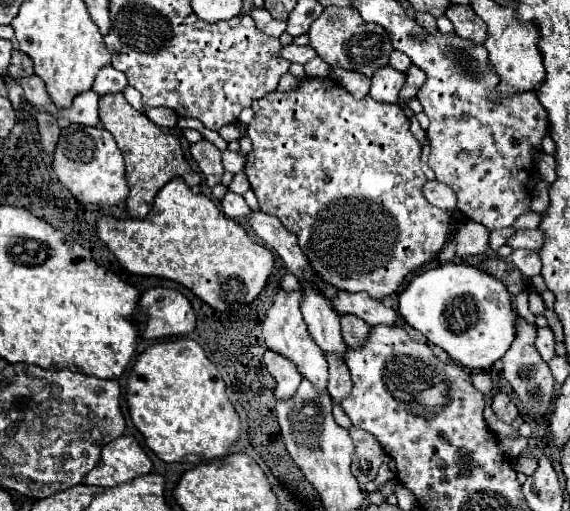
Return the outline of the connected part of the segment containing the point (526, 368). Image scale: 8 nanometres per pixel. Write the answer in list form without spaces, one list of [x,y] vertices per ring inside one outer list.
[[[520,318],[518,326],[520,326],[518,334],[516,334],[510,350],[502,358],[502,366],[504,366],[502,372],[504,372],[506,380],[510,382],[510,386],[514,388],[514,392],[518,394],[520,402],[526,406],[528,416],[534,422],[540,422],[540,420],[544,420],[550,414],[552,404],[554,404],[554,376],[552,376],[548,364],[542,360],[542,356],[538,354],[538,350],[534,346],[536,328],[530,326],[524,318]]]

